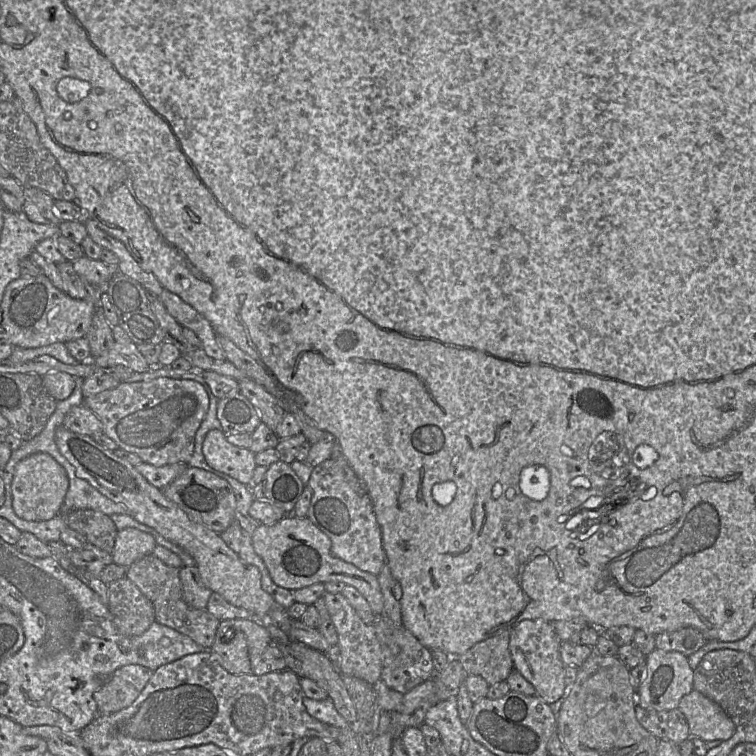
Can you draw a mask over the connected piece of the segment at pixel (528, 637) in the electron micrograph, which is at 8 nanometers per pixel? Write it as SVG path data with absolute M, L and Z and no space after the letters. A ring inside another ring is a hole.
M523 620L510 629L509 650L513 667L535 688L535 696L547 704L559 700L566 690L565 665L560 656L562 641L552 623L546 620Z

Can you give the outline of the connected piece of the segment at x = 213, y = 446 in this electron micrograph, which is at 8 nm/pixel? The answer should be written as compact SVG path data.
M212 429L205 436L202 451L213 469L250 485L257 464L255 454L249 448L231 444L221 429Z

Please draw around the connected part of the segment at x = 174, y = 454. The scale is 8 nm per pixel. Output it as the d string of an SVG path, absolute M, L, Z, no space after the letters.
M159 377L151 381L122 382L117 387L83 399L83 405L94 412L103 424L103 432L121 449L138 455L154 466L188 463L194 452L195 435L209 408L204 387L194 380Z

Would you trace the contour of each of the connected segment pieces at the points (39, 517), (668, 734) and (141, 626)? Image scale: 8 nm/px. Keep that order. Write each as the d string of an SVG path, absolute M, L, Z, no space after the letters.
M39 452L22 459L16 466L11 484L12 508L27 521L46 521L60 514L69 488L65 469L49 454Z
M635 707L638 723L658 740L663 739L676 745L691 737L685 716L677 708L671 711L656 711Z
M125 576L108 584L107 606L115 627L124 636L141 636L155 622L152 603Z

